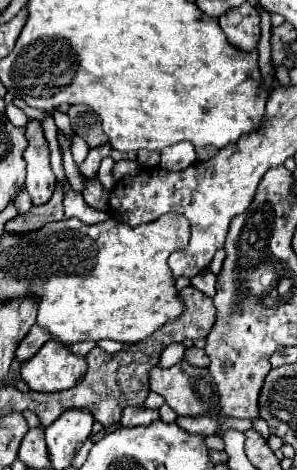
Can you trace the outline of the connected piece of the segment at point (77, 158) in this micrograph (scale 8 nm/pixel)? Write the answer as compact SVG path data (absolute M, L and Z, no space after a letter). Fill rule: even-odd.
M74 134L74 139L71 145L72 156L76 164L79 166L86 158L90 148L87 146L87 143L76 134Z

